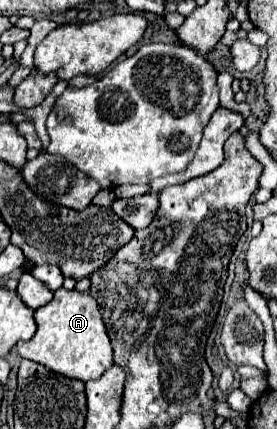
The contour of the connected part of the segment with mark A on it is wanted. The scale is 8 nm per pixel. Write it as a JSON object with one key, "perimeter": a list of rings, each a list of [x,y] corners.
{"perimeter":[[[64,287],[54,293],[54,299],[34,311],[38,331],[30,341],[20,341],[16,345],[24,359],[32,359],[56,373],[70,379],[90,381],[98,379],[112,365],[112,345],[102,323],[96,301],[88,293],[66,291]]]}

